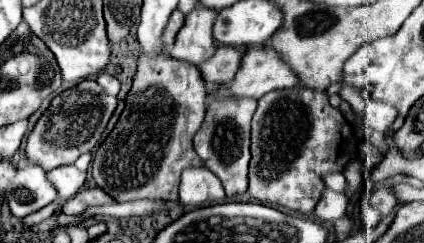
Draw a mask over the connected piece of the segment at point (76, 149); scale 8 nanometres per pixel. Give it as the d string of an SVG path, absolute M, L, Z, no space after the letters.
M83 80L75 88L65 90L53 98L51 106L35 124L35 130L31 132L25 148L27 158L41 164L47 172L57 166L73 164L81 154L91 152L101 142L101 134L115 106L117 96L109 96L95 80Z

